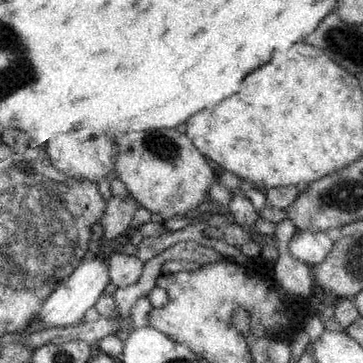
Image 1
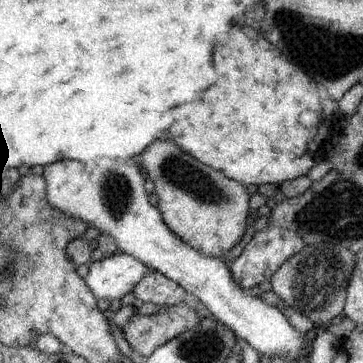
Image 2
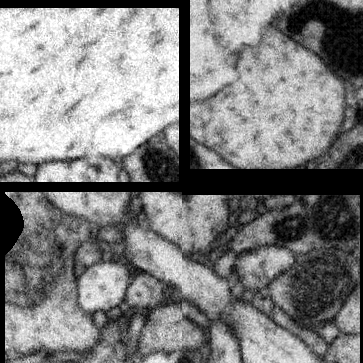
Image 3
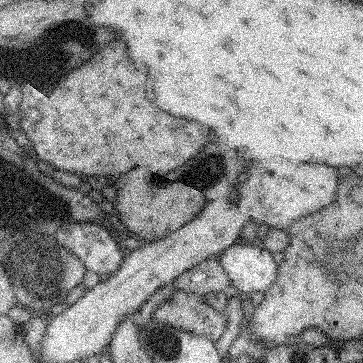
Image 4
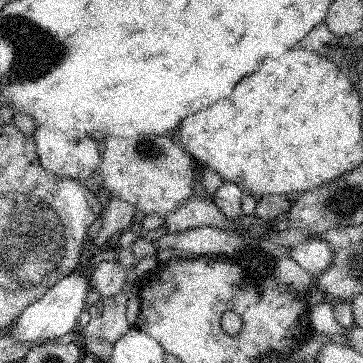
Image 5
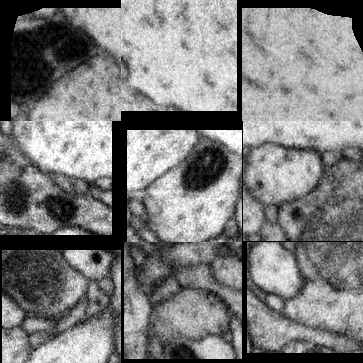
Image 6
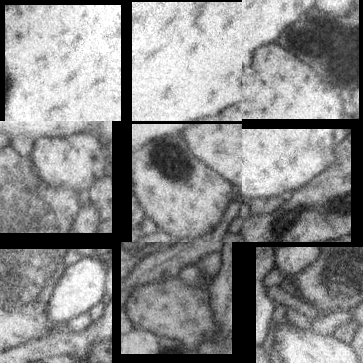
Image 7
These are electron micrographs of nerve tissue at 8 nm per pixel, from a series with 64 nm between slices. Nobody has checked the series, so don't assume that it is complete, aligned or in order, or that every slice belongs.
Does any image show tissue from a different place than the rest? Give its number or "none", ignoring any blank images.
none

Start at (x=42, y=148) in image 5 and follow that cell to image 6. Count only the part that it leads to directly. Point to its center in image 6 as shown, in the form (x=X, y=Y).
(x=276, y=175)

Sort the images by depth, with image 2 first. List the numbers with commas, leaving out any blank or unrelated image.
2, 4, 3, 6, 7, 1, 5

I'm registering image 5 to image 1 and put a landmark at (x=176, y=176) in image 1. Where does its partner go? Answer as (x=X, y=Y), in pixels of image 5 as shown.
(x=168, y=182)

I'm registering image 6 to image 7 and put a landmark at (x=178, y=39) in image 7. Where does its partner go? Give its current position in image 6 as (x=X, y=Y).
(x=190, y=28)

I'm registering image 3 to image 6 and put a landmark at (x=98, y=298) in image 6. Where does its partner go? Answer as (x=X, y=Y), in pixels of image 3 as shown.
(x=262, y=303)

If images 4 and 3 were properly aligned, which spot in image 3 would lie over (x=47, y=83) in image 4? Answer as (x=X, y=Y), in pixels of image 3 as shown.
(x=334, y=63)

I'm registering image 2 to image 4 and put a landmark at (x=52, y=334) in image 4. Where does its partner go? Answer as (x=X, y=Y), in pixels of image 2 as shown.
(x=308, y=344)

